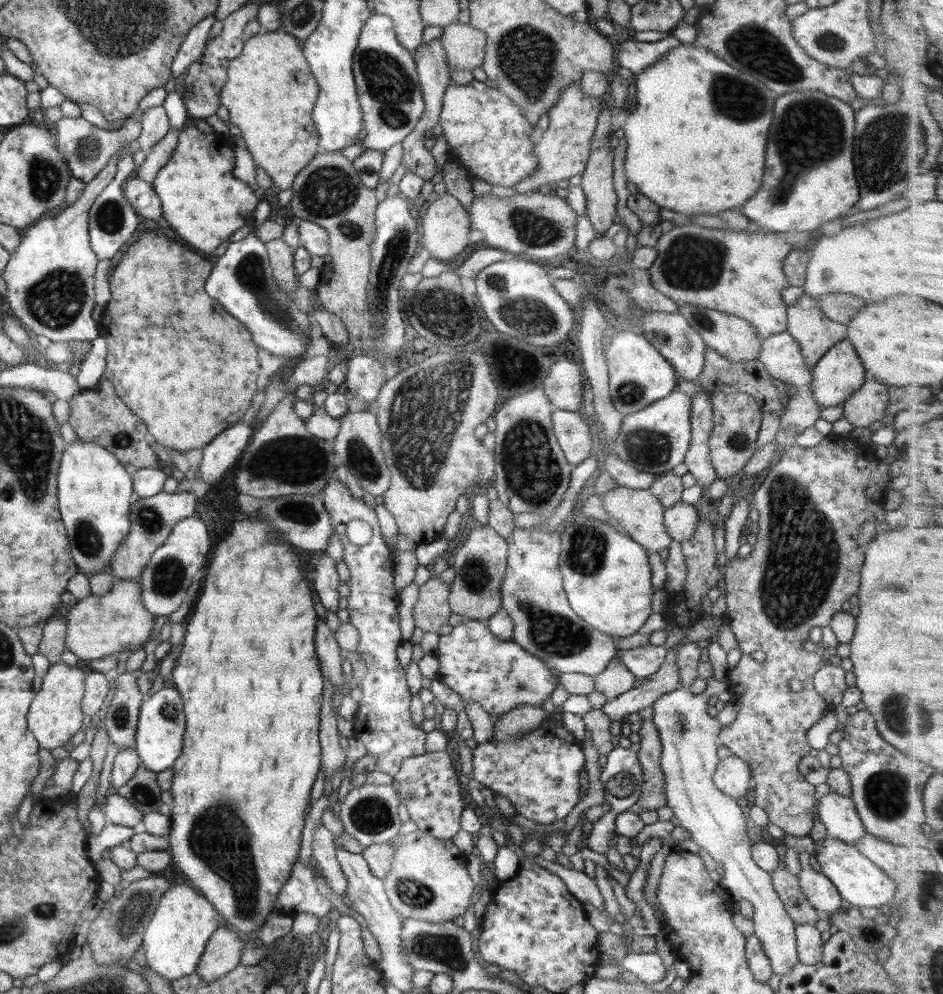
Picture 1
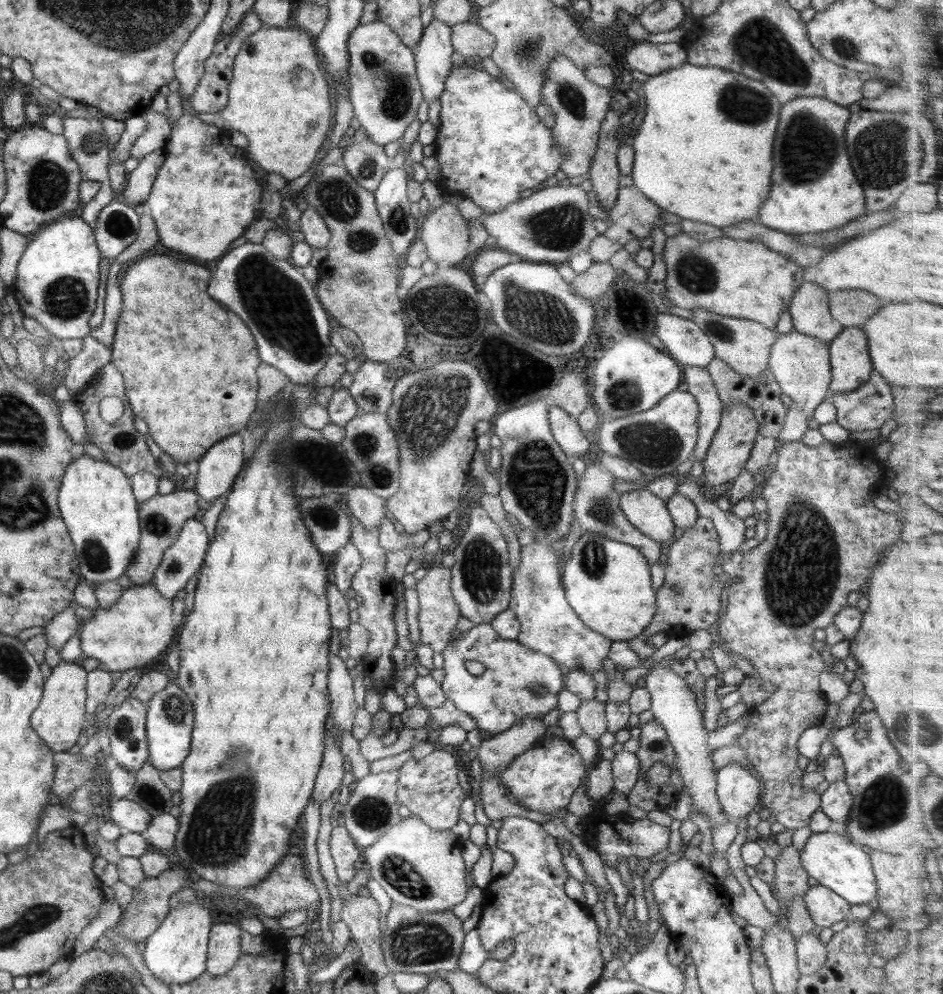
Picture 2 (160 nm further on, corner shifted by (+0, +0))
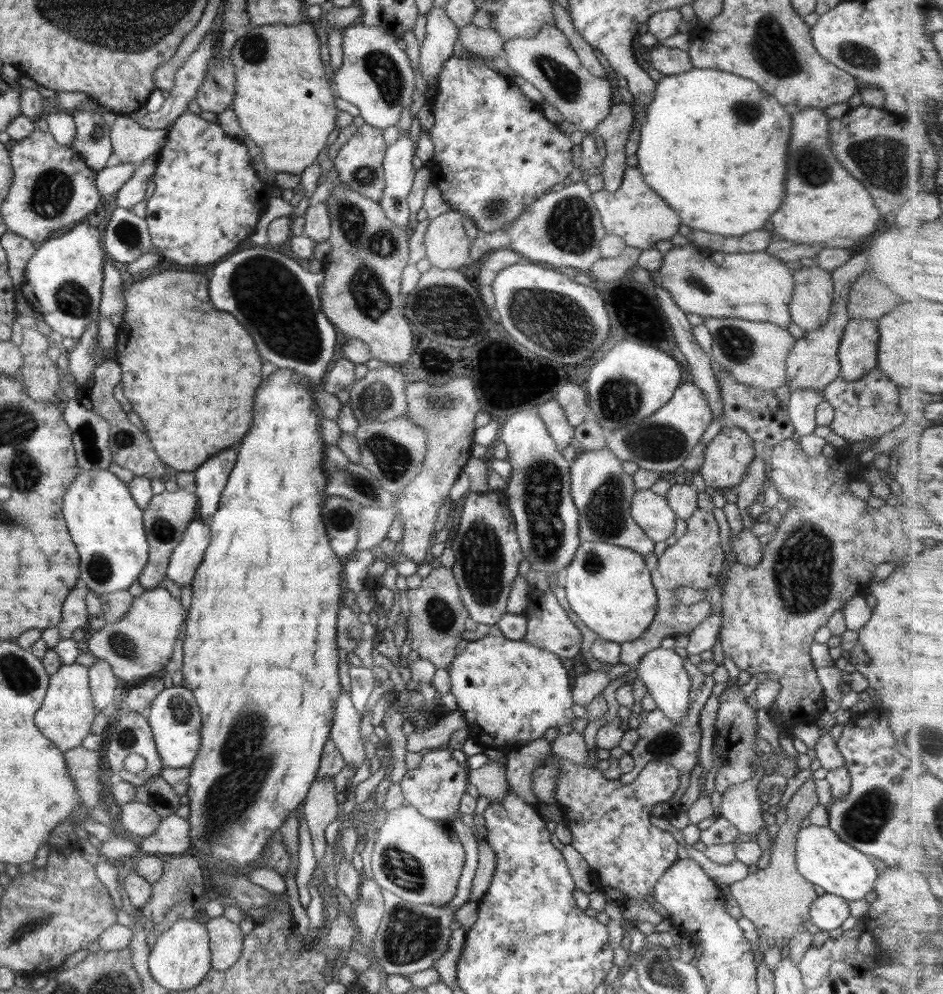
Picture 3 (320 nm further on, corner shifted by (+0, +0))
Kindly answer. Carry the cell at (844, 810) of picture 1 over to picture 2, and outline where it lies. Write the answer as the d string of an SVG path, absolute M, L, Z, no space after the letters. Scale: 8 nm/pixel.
M843 780L831 782L828 790L821 796L820 811L831 820L845 826L850 822L850 810L853 806L853 796L849 786Z

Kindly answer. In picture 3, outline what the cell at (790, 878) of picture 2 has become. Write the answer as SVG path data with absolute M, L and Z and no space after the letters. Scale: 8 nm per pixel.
M811 778L803 783L788 802L785 810L788 819L780 826L772 844L770 864L764 870L758 869L754 873L749 873L744 880L736 881L729 886L743 916L754 923L756 936L762 939L760 943L762 950L774 945L778 948L782 947L783 942L789 943L796 933L802 931L802 928L809 927L810 907L818 894L814 891L814 884L798 873L795 846L800 823L819 804L814 781Z

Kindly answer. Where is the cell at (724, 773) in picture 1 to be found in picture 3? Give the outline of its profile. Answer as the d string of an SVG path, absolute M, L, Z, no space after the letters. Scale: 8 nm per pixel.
M758 766L753 776L746 782L739 782L722 795L721 816L730 821L740 836L746 835L749 840L756 841L758 833L766 826L761 813L762 801L757 794L758 782L766 774L762 766Z

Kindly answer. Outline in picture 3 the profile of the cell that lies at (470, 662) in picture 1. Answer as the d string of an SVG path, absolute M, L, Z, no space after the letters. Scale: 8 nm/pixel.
M498 624L490 625L486 637L470 641L457 653L449 667L450 693L456 697L457 708L468 721L469 736L485 748L498 748L504 752L518 749L530 741L544 738L548 728L559 728L576 720L571 709L574 702L569 674L561 658L524 640L506 638Z

